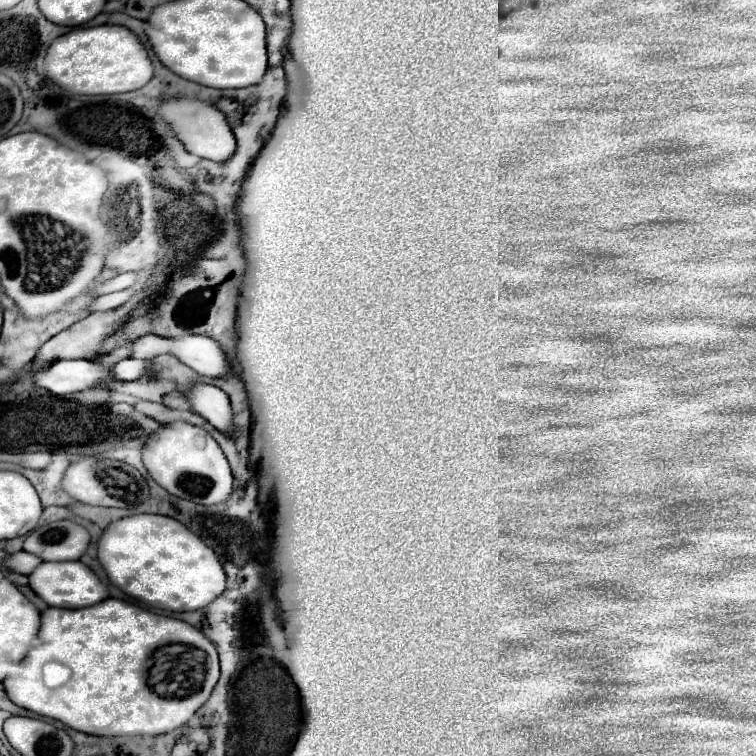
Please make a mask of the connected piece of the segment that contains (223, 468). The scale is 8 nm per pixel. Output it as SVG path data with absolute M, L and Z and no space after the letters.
M176 421L160 427L144 445L142 461L150 477L170 495L198 505L218 505L230 497L230 467L212 435L200 427Z

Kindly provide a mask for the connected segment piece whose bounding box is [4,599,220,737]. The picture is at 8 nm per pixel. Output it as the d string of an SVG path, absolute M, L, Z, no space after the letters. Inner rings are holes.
M104 599L92 607L76 609L76 613L64 613L64 621L72 621L72 629L80 637L80 649L84 649L80 673L58 689L44 687L40 677L34 675L14 675L4 681L4 689L12 703L42 717L58 719L76 731L98 737L154 737L170 733L188 723L208 701L220 677L214 643L180 619L156 615L122 599ZM166 645L186 645L184 693L190 693L186 697L160 697L146 685L146 661L156 649ZM30 705L40 709L30 709Z

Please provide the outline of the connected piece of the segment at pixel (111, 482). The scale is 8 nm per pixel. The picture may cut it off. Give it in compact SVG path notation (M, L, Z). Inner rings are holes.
M82 459L70 465L62 479L64 491L80 503L102 505L102 507L122 507L132 509L148 499L148 485L144 477L130 465L112 459Z

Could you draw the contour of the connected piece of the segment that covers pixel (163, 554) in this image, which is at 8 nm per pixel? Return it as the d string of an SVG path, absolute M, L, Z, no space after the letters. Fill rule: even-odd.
M132 515L108 525L98 541L98 559L120 591L164 611L198 611L226 589L226 573L216 553L172 517Z

